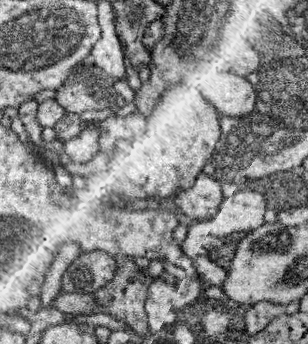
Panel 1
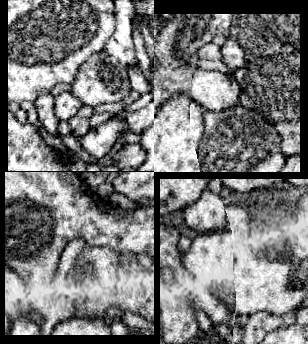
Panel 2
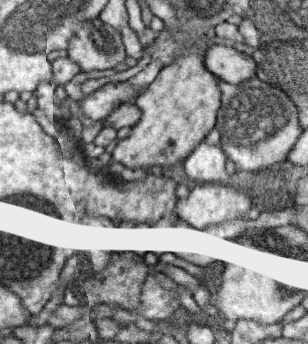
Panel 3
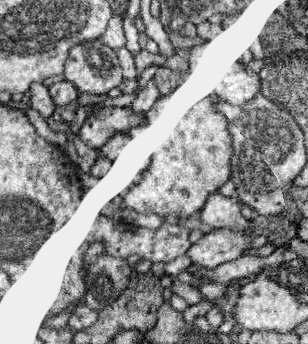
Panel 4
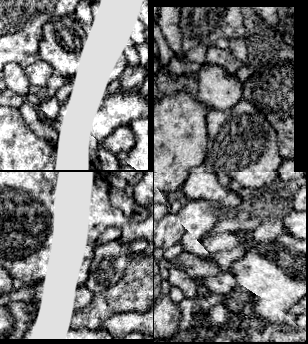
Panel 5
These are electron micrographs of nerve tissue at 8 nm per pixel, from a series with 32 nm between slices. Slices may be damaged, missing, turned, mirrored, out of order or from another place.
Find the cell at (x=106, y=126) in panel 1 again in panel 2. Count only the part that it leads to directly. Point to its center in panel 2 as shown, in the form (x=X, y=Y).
(x=137, y=122)

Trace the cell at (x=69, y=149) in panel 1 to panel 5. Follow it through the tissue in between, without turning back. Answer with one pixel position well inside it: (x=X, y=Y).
(x=115, y=110)

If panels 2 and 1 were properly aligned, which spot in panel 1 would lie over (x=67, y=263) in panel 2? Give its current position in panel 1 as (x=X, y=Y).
(x=62, y=264)

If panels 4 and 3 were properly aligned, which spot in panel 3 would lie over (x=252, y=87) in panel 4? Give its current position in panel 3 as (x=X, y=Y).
(x=247, y=68)

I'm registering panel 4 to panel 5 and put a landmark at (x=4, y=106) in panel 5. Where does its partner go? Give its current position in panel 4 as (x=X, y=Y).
(x=13, y=111)

